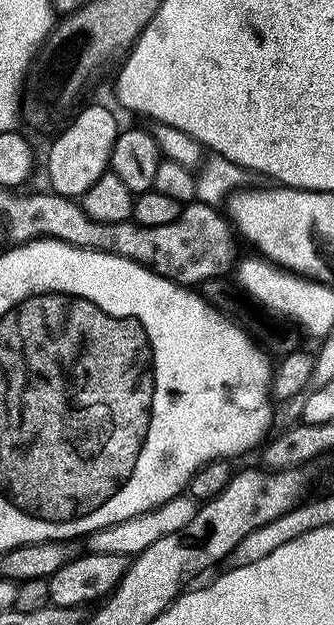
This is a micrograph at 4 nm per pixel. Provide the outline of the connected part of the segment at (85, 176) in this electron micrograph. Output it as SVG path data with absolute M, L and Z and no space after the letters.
M93 103L85 107L61 132L49 147L49 183L58 195L79 197L109 170L111 149L119 130L117 119L105 107Z

